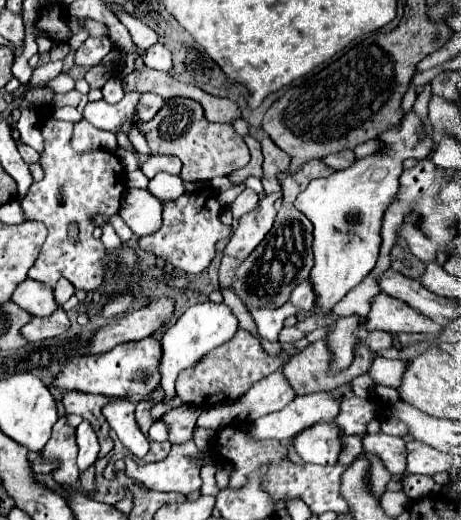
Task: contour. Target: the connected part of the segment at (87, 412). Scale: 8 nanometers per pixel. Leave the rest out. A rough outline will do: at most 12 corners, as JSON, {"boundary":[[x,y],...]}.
{"boundary":[[69,391],[67,413],[79,413],[93,425],[101,445],[99,457],[113,449],[101,407],[111,399],[95,393]]}

